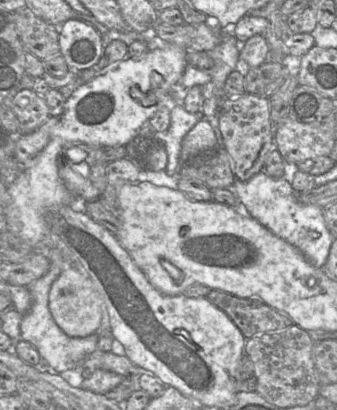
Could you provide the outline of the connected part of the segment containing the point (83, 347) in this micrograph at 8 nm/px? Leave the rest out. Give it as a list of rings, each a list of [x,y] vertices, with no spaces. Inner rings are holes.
[[[57,248],[33,250],[44,253],[49,259],[50,266],[43,276],[28,287],[32,304],[29,311],[22,317],[20,339],[30,342],[57,373],[63,373],[77,366],[82,366],[83,361],[97,349],[99,336],[98,333],[94,333],[82,338],[70,337],[57,325],[49,310],[49,294],[53,282],[66,267],[64,258]]]

